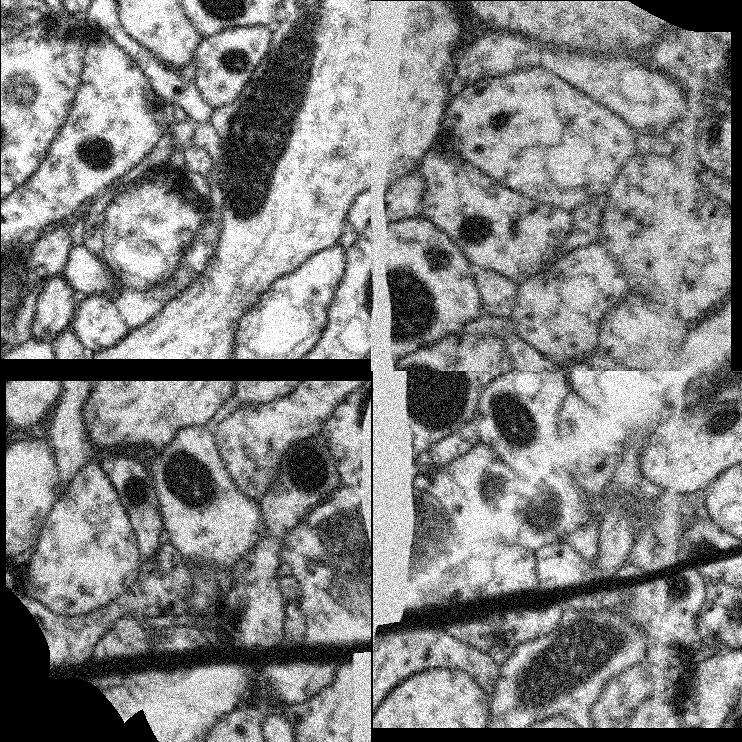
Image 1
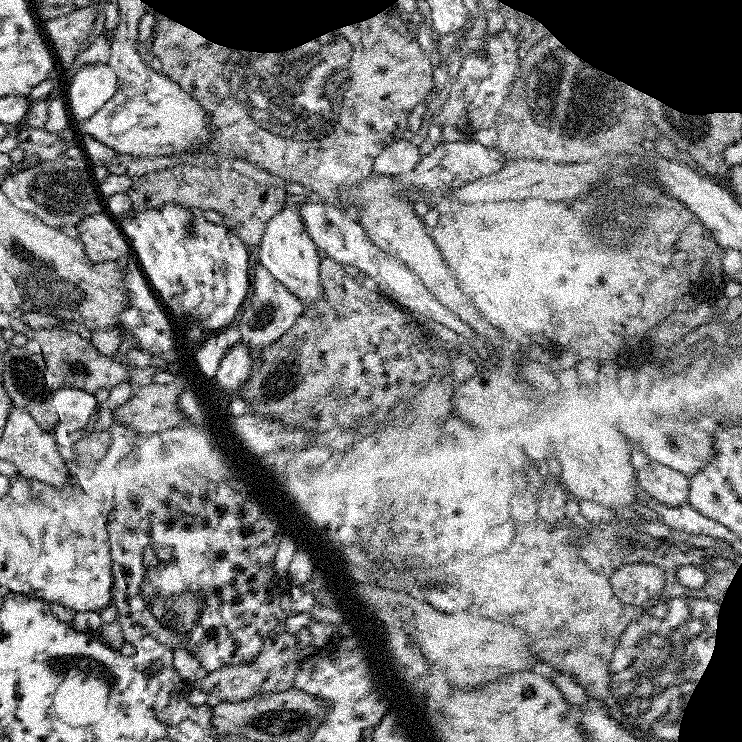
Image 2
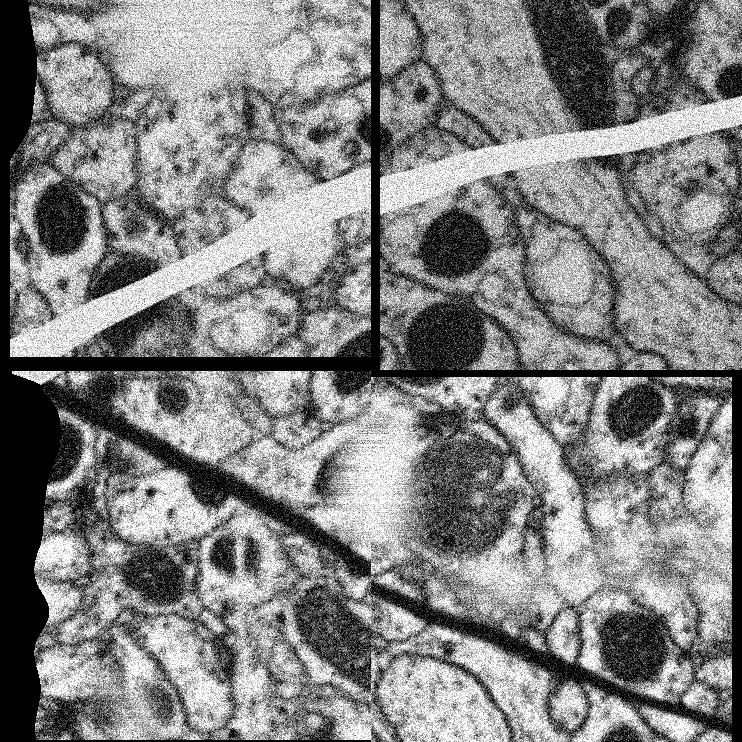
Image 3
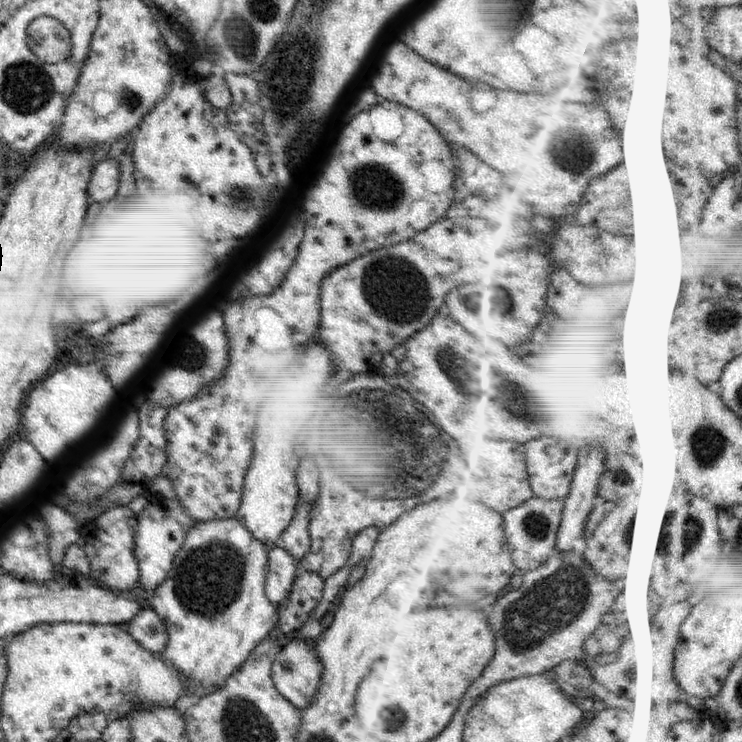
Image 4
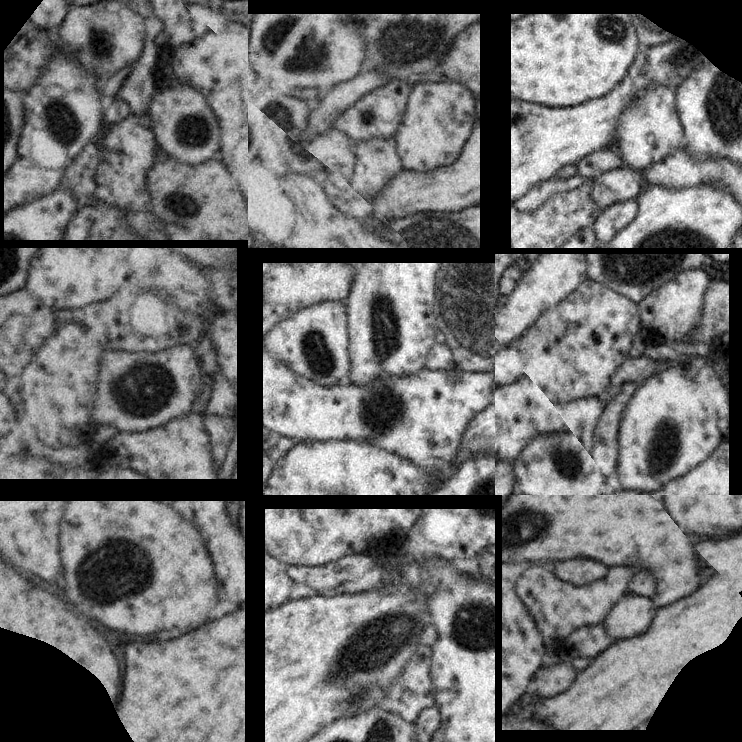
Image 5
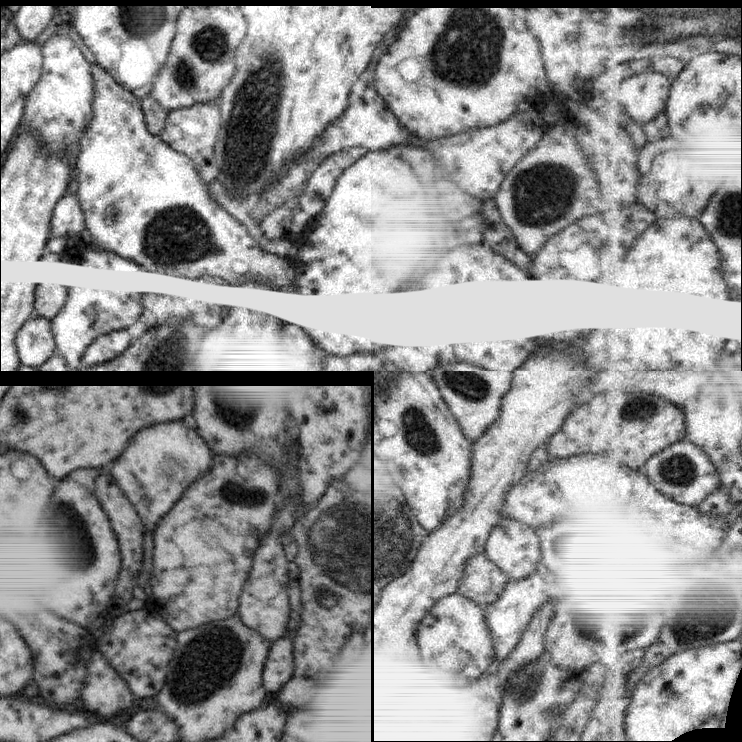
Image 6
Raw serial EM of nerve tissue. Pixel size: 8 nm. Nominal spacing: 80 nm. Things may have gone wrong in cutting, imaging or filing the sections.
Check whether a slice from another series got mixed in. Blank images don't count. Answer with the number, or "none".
2

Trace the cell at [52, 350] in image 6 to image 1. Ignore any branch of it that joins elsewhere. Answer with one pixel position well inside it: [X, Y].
[57, 305]

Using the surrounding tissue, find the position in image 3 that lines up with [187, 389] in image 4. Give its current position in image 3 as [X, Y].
[633, 452]

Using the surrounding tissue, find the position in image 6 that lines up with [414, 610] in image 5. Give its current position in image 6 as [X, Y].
[232, 209]

